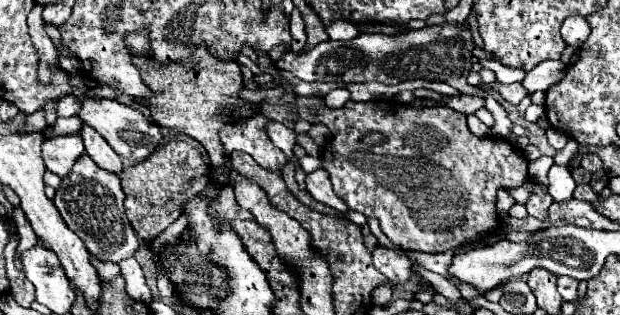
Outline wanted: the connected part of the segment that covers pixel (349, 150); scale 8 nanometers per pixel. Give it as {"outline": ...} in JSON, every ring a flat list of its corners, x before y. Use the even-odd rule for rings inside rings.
{"outline":[[300,98,296,100,296,104,302,108,298,110,300,118,312,122,312,124,326,124,332,132,332,148,324,148,322,150,322,168,330,174,330,182,334,186,334,192,356,212,360,214,366,214,366,216,374,216,378,218,380,222,380,228,382,232,396,244,396,246,402,246,406,250,418,250,418,252,446,252,446,250,454,250,456,246,464,244,464,242,470,242,470,240,478,240,482,236,488,236,488,234,494,234,500,230,500,216,496,212,496,190,500,187,519,187,524,183,525,178,528,175,528,160,524,156,524,152,516,146,512,146,508,140,502,140,502,138,494,138,494,136,474,136,470,130,468,130,468,124,466,124,466,114,462,112,456,112,448,106,436,106,436,108,422,108,422,110,414,110,410,106,404,106,400,102,394,102,394,104,388,104,388,100,374,100,374,102,346,102,344,108,340,110,332,110,324,104,322,98],[368,132,382,132,386,136,386,142,384,144,378,144,378,146,362,146,360,144,360,138]]}

